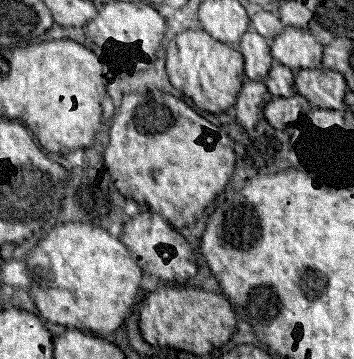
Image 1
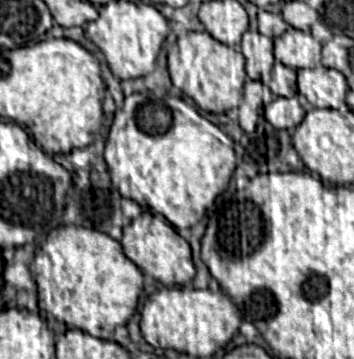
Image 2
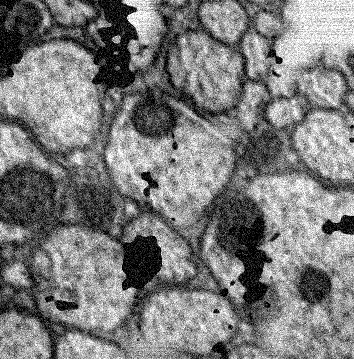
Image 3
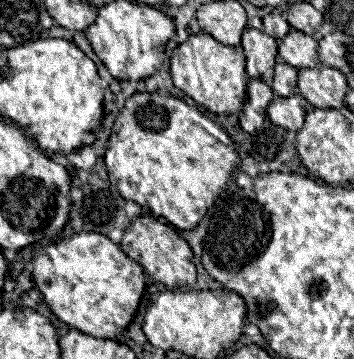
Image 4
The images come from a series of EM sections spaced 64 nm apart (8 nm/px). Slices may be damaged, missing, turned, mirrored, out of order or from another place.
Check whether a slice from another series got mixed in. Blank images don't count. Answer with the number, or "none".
none

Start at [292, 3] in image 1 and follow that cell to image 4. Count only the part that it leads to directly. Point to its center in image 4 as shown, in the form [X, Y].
[302, 16]

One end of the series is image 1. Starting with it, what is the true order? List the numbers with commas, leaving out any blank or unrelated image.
1, 3, 2, 4

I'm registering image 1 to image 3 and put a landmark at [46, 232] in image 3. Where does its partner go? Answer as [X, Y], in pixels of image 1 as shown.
[46, 232]

